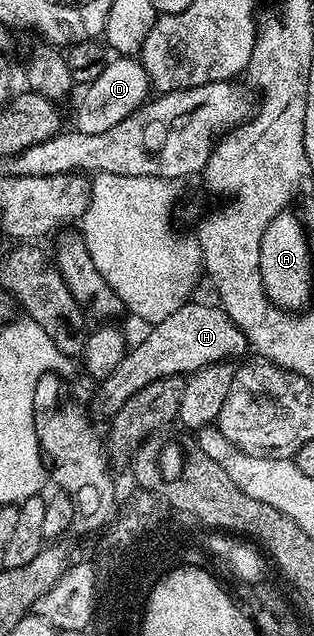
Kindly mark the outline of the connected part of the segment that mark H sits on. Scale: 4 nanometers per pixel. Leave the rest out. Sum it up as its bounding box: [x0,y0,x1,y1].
[89,300,249,420]

